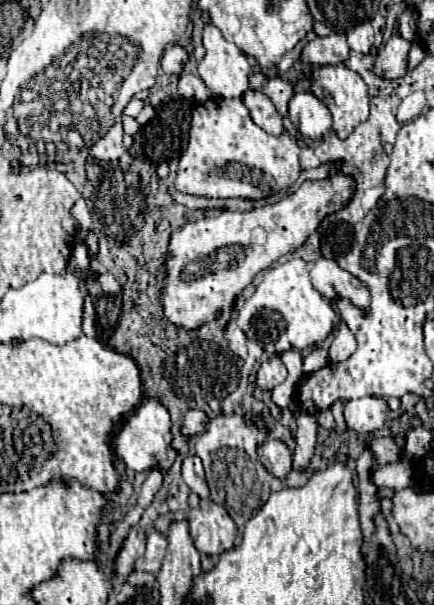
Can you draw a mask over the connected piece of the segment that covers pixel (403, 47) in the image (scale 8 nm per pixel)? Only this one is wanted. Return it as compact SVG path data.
M393 35L375 59L375 73L385 79L399 79L407 71L407 55L411 49L411 41L401 35Z

